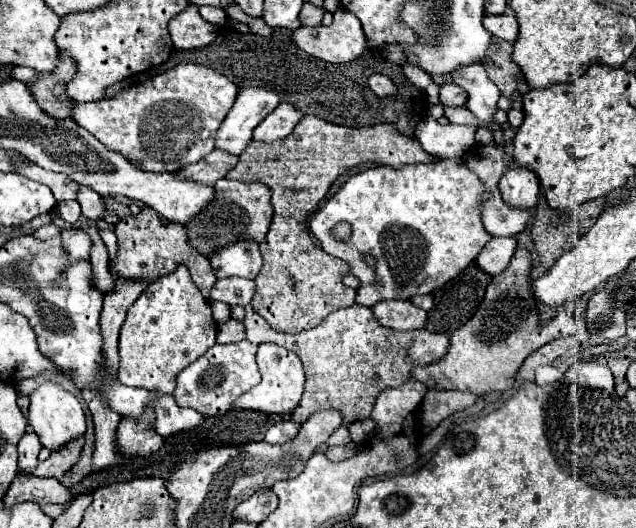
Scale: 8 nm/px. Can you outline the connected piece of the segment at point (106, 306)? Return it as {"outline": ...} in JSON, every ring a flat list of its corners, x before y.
{"outline":[[119,282,117,290,105,294,99,326,103,336,103,354,105,354,107,374,113,378,117,378,117,366,119,366,119,352,117,352,119,330,123,326,127,308,139,298,139,294,145,288,147,288,145,282]]}

